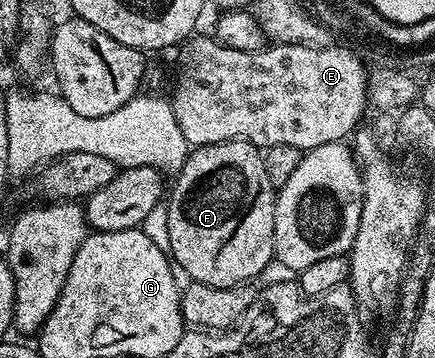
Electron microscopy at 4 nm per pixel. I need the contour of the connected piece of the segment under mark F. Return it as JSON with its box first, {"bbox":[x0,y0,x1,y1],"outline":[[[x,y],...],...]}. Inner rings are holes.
{"bbox":[165,141,277,288],"outline":[[[245,141],[200,145],[188,152],[185,163],[174,174],[173,181],[175,186],[172,189],[170,186],[165,204],[169,219],[170,256],[174,264],[180,270],[183,268],[191,281],[200,281],[213,288],[233,288],[234,285],[255,281],[275,256],[277,189],[269,183],[261,149]]]}

